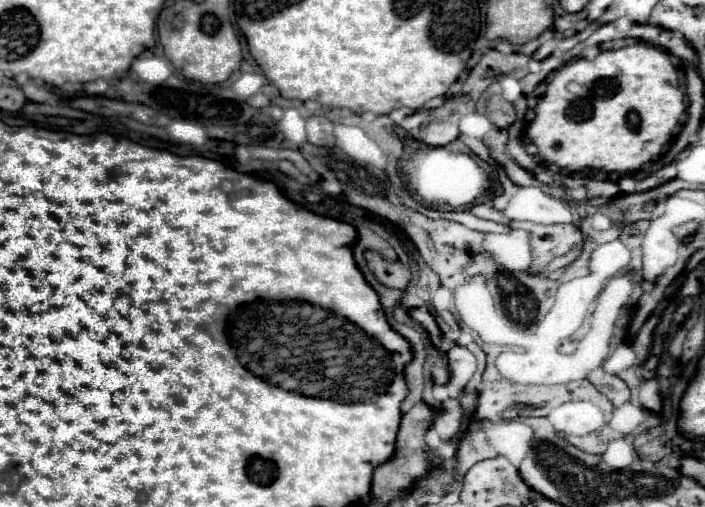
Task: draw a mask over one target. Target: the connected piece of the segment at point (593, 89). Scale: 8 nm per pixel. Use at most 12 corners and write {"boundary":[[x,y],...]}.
{"boundary":[[646,42],[556,70],[526,134],[568,172],[628,174],[686,94]]}

